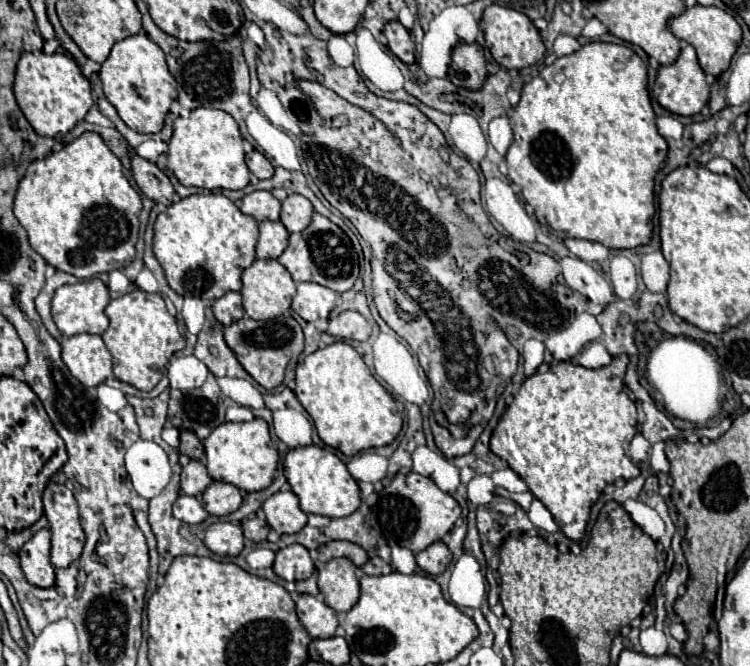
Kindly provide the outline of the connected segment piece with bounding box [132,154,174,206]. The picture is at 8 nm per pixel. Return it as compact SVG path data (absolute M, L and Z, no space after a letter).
M138 154L132 156L132 172L134 172L134 180L138 184L138 188L156 204L164 204L170 206L172 204L172 196L174 196L174 188L168 180L168 176L152 162L144 162L144 158L140 158Z

